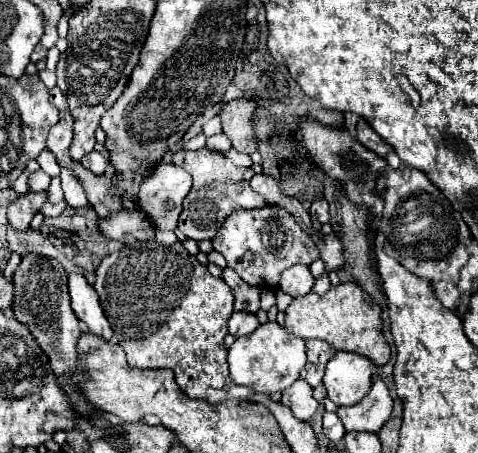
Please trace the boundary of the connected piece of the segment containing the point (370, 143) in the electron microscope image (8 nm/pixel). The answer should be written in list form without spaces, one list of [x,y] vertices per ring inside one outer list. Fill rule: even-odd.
[[[360,119],[358,121],[358,131],[356,131],[356,139],[366,147],[366,149],[370,149],[370,151],[374,151],[376,155],[380,155],[380,157],[386,157],[388,153],[390,153],[390,145],[364,121],[364,119]]]

